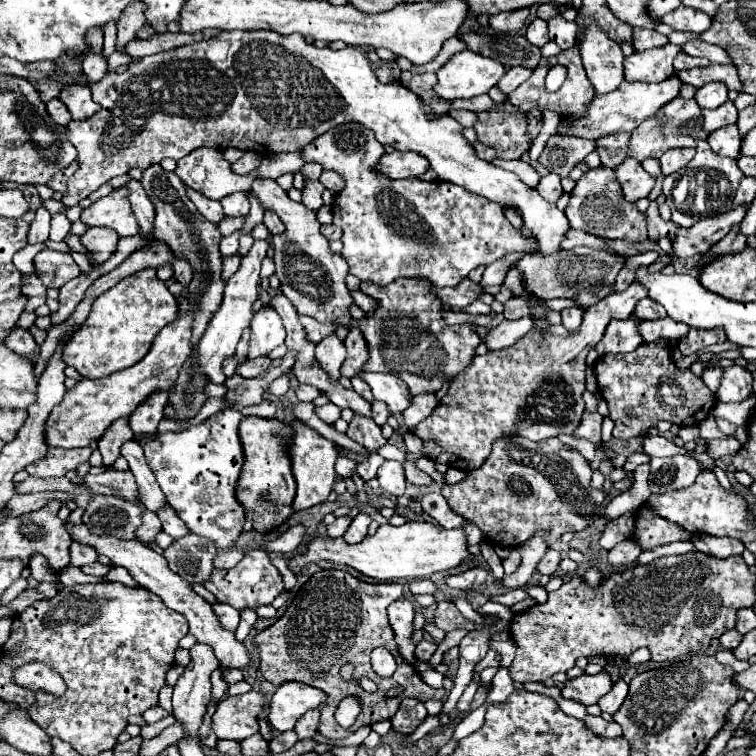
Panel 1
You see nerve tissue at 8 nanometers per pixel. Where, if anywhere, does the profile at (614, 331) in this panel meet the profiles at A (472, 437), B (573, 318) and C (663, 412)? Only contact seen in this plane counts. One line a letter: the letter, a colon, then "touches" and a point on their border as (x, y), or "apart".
A: touches (608, 325)
B: apart
C: touches (621, 352)

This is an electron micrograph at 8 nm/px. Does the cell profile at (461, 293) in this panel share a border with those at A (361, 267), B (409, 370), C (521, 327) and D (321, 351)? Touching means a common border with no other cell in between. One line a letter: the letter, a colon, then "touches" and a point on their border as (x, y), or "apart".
A: touches (450, 286)
B: touches (437, 294)
C: apart
D: apart

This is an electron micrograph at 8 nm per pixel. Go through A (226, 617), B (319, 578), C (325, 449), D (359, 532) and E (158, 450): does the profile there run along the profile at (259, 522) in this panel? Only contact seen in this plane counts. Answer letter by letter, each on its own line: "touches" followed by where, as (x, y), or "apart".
A: apart
B: apart
C: touches (290, 466)
D: apart
E: touches (240, 469)

